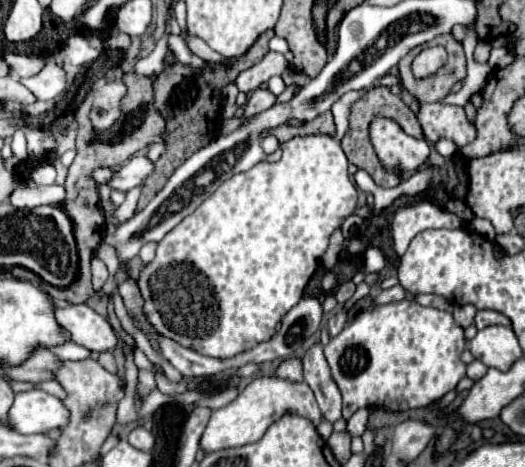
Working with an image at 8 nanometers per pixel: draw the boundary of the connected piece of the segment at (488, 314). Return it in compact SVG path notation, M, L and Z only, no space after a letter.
M478 311L476 317L474 317L474 325L476 329L484 329L488 325L508 325L508 319L502 315L502 313L496 313L496 311Z

